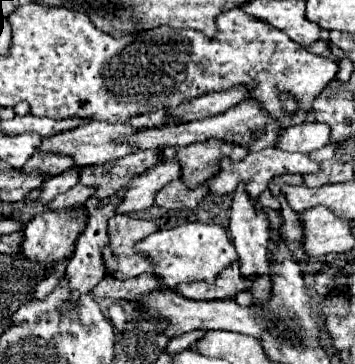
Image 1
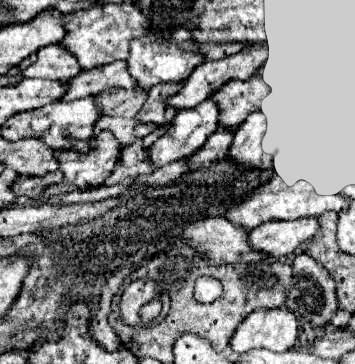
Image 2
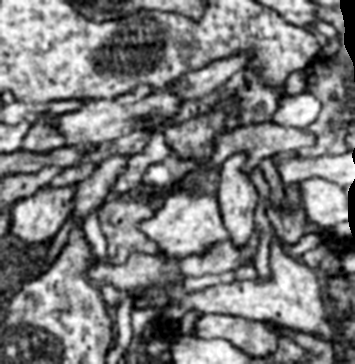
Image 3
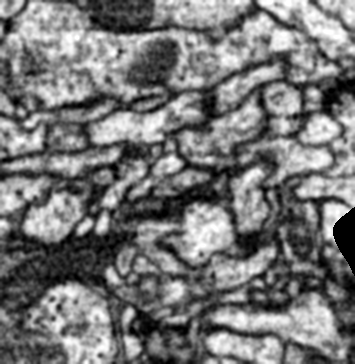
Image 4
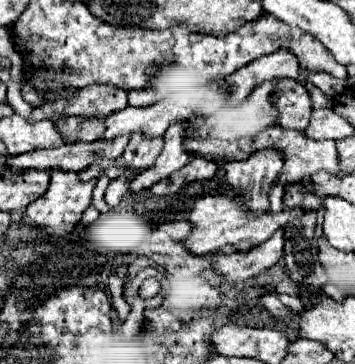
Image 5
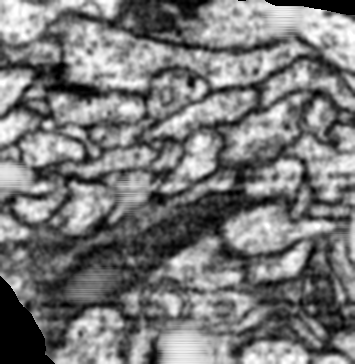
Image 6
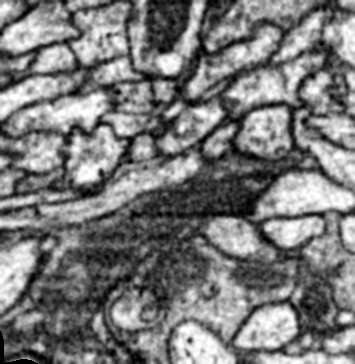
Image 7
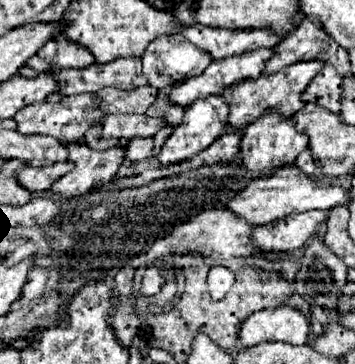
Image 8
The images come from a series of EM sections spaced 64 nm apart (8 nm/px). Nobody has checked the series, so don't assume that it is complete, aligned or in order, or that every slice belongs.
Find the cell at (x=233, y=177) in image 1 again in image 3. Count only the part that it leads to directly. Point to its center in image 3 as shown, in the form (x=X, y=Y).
(x=263, y=140)

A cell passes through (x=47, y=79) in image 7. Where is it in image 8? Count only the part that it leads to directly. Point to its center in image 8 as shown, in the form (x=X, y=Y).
(x=4, y=101)

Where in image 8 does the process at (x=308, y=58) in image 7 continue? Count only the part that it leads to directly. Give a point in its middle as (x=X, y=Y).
(x=282, y=92)

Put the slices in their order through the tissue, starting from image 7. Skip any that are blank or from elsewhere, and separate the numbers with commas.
7, 2, 8, 6, 5, 4, 3, 1

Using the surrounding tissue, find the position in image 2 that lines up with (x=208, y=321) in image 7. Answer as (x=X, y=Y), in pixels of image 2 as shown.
(x=208, y=321)

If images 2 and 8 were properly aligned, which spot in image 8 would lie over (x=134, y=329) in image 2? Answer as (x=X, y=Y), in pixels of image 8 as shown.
(x=147, y=319)

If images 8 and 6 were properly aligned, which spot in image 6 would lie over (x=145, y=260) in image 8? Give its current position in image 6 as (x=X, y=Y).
(x=149, y=287)

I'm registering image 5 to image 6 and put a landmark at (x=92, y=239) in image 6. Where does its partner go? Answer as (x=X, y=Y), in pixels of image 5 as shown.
(x=75, y=222)

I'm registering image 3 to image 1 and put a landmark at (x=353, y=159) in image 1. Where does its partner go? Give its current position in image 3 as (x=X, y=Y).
(x=339, y=134)

